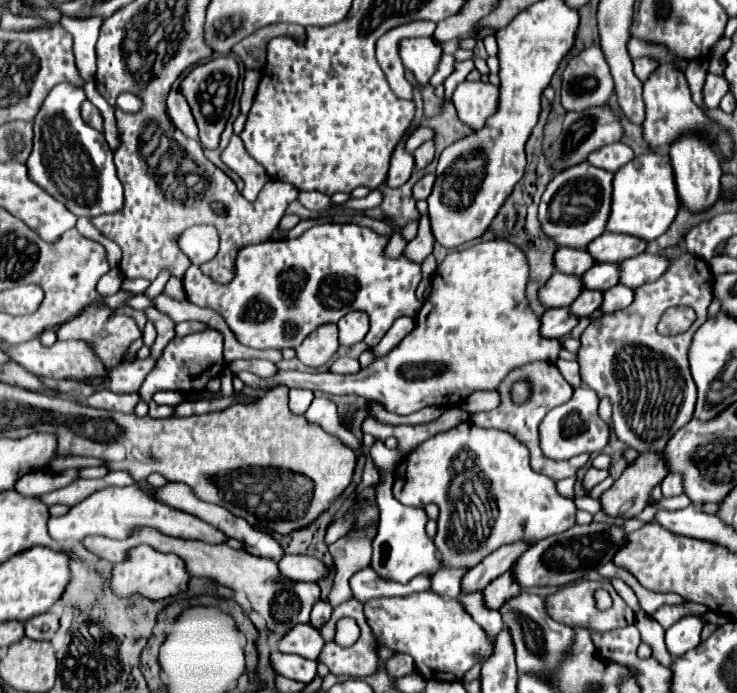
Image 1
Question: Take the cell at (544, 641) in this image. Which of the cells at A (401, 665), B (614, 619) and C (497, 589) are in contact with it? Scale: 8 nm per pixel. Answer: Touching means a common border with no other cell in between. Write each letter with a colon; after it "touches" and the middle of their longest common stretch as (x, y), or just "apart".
A: apart
B: touches (554, 618)
C: touches (509, 599)

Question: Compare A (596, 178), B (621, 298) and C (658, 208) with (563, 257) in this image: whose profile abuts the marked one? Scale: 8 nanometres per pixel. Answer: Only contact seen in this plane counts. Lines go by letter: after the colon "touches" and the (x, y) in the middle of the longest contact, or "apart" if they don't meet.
A: touches (573, 247)
B: apart
C: apart

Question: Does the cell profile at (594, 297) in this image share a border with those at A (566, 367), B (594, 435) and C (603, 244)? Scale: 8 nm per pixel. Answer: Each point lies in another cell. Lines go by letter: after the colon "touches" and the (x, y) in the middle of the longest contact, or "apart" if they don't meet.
A: apart
B: apart
C: apart

